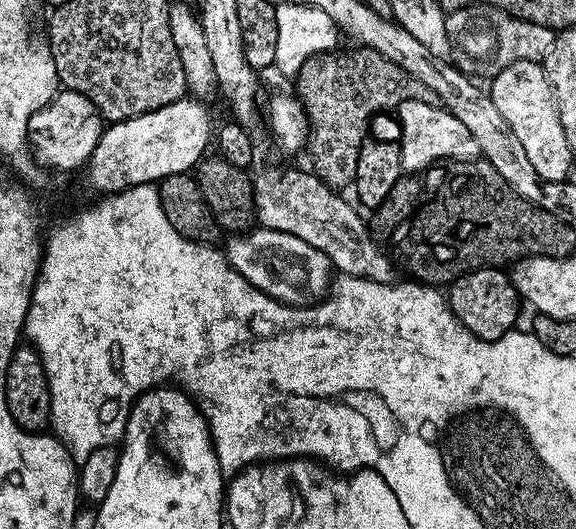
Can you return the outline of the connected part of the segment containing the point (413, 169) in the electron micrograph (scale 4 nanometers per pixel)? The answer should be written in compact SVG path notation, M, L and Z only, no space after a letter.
M409 99L396 109L398 123L402 126L402 170L406 173L421 173L439 161L473 159L479 154L476 137L464 129L464 125L445 107L433 107L424 101Z

